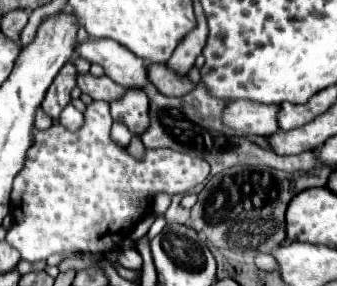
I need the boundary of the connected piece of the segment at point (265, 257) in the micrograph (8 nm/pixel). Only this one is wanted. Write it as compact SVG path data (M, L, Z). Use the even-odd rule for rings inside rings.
M257 254L255 256L255 264L261 270L275 270L277 268L277 260L271 254Z

